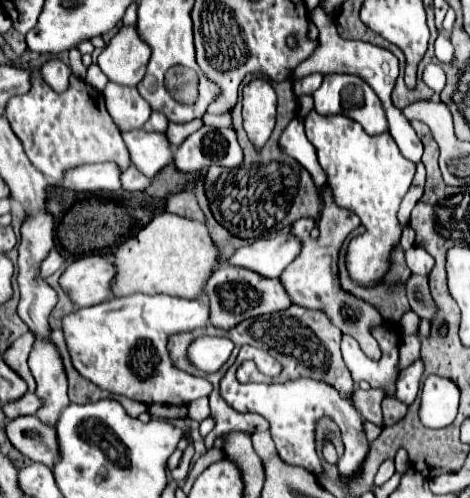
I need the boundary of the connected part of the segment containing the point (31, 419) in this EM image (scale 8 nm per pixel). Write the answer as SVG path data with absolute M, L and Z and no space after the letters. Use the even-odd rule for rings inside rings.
M20 416L6 424L10 442L30 460L54 468L60 460L60 448L56 440L56 426L40 424L36 416Z

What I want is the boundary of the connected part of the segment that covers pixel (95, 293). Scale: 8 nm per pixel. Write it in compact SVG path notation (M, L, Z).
M90 254L72 262L60 276L60 286L78 306L94 306L112 298L116 266L106 256Z

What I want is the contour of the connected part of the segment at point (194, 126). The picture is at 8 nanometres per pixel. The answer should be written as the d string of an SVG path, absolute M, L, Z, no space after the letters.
M196 118L196 120L192 120L192 122L182 122L182 124L170 122L170 126L168 126L168 130L166 130L166 136L168 136L168 140L172 142L172 146L178 148L178 146L180 146L192 132L196 132L200 126L204 126L202 118Z

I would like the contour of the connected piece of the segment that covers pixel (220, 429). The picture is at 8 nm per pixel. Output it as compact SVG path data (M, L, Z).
M232 360L226 362L226 366L222 370L218 370L216 374L210 376L210 382L214 386L212 394L210 394L210 410L212 410L212 418L216 420L216 426L214 430L206 436L206 448L212 448L214 440L222 434L228 434L228 432L234 432L234 430L246 430L246 432L254 432L258 428L262 430L268 430L270 424L260 416L260 414L242 414L242 412L236 412L232 406L226 404L226 400L220 396L220 388L218 388L218 382L224 374L224 370L232 364Z

